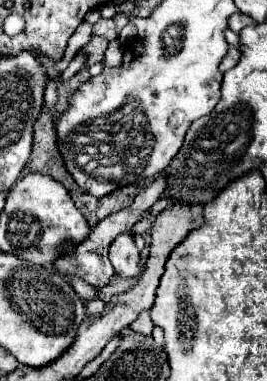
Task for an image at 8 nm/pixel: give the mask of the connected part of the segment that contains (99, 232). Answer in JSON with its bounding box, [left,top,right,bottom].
[55,175,167,287]

